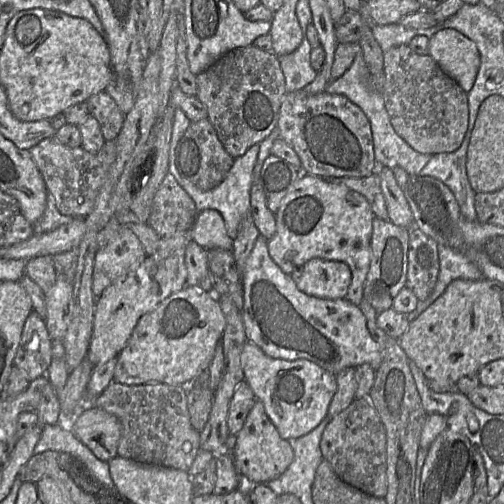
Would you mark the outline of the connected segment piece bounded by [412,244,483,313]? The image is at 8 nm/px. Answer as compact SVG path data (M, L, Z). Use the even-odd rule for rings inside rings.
M438 244L438 255L439 255L439 274L437 283L429 295L429 297L423 301L419 301L419 305L417 306L415 311L419 313L425 307L429 307L439 296L441 296L446 290L447 286L456 279L464 279L464 280L479 280L483 277L482 271L480 268L470 261L462 252L456 251L444 244Z

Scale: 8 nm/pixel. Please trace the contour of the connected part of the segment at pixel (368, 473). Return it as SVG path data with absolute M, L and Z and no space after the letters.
M355 398L325 427L320 449L342 481L371 496L384 498L387 494L386 443L386 429L373 404L368 398Z

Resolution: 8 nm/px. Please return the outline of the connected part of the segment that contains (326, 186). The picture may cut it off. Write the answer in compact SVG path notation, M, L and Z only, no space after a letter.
M304 172L284 196L276 213L276 232L268 240L269 255L288 275L312 258L346 263L352 280L345 299L358 306L370 267L374 218L371 205L362 194Z

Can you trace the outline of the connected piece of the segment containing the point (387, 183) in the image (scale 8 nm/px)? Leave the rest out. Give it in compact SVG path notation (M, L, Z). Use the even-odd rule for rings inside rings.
M387 166L379 167L379 174L389 220L397 226L412 228L414 226L413 213L392 169Z

